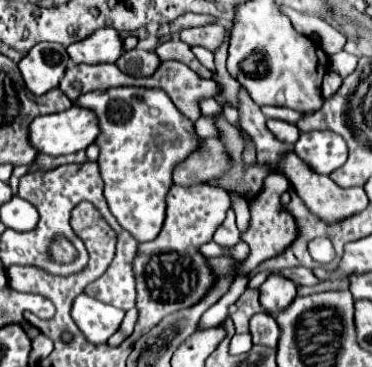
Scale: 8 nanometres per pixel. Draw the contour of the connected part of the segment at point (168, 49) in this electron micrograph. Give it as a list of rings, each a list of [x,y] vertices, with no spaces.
[[[173,38],[173,40],[169,40],[169,42],[161,44],[161,46],[157,46],[155,52],[157,52],[157,56],[161,56],[161,61],[176,60],[183,62],[192,70],[197,70],[199,76],[205,76],[205,79],[211,79],[211,76],[213,76],[213,72],[211,72],[209,68],[201,65],[191,51],[189,44],[181,42],[179,38]]]

